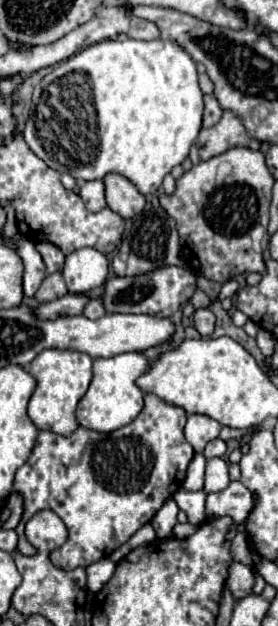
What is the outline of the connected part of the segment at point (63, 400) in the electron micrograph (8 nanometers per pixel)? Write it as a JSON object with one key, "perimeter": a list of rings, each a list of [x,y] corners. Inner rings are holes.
{"perimeter":[[[44,350],[30,362],[30,374],[36,378],[36,390],[28,404],[28,416],[38,430],[50,430],[60,436],[72,436],[78,428],[76,406],[92,380],[92,358],[76,350]]]}

